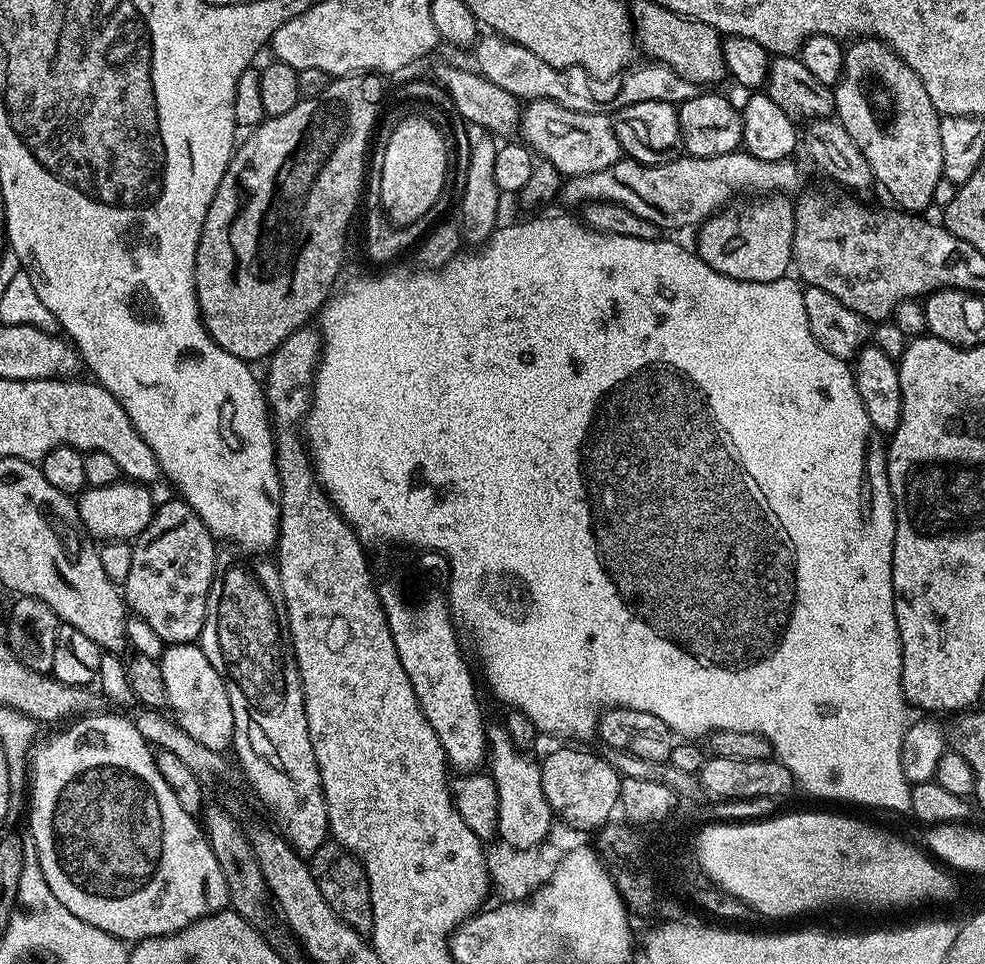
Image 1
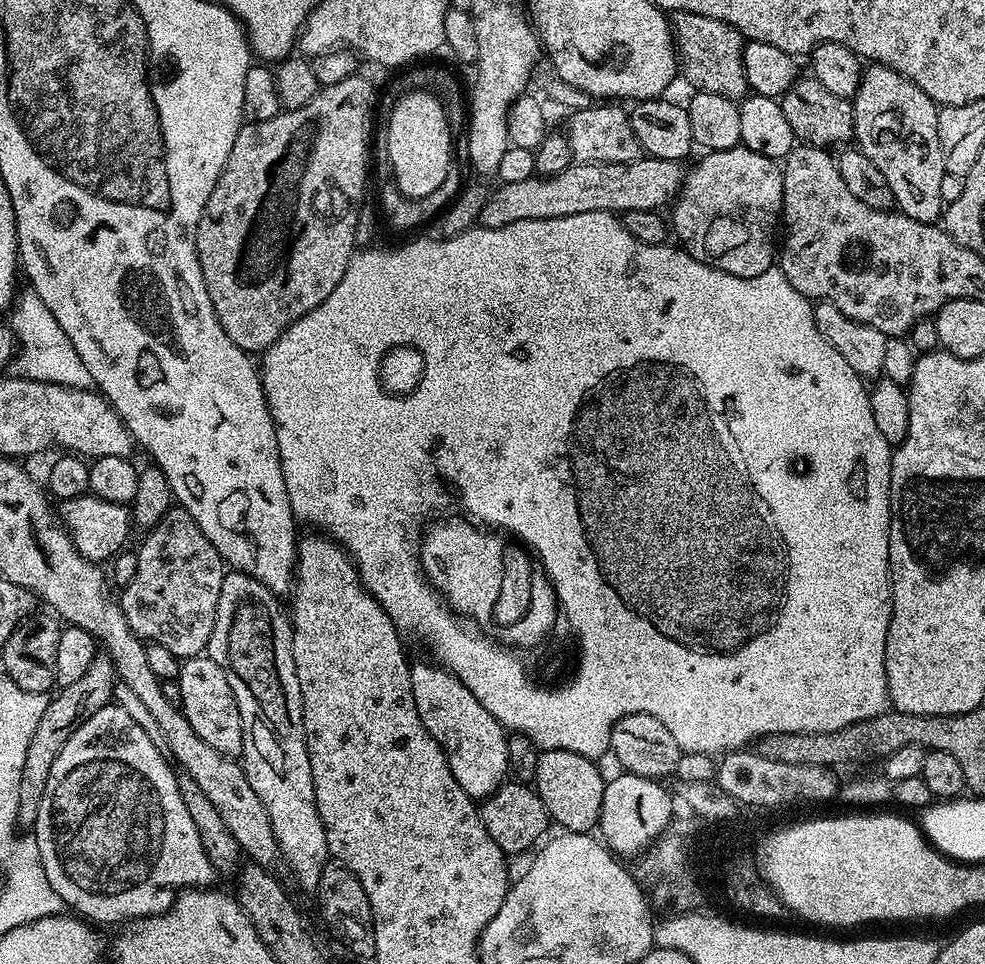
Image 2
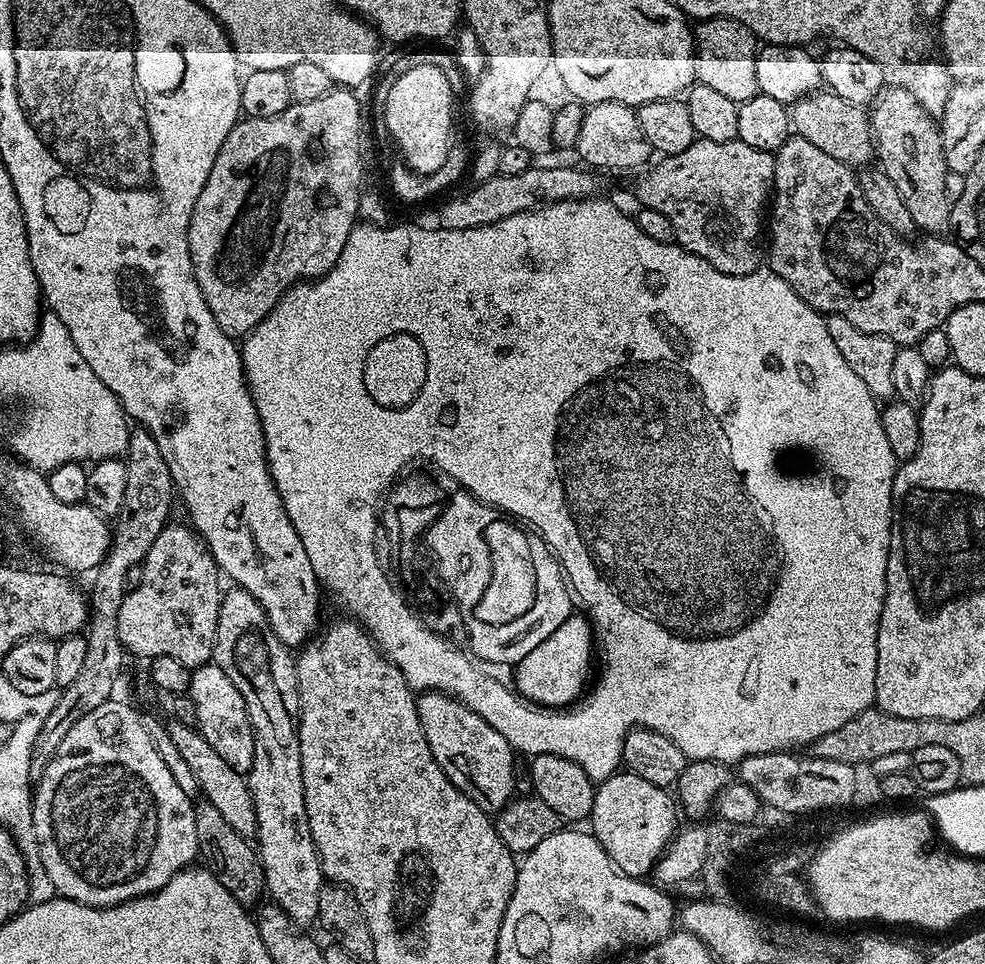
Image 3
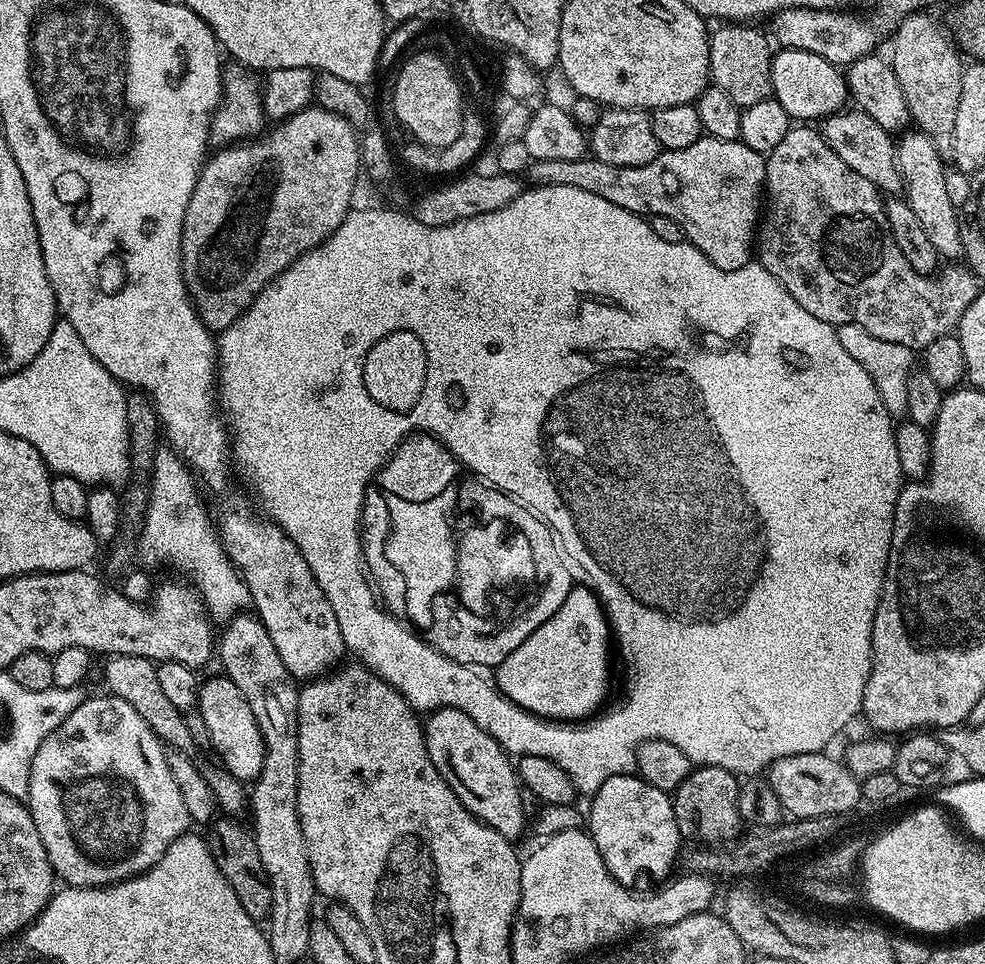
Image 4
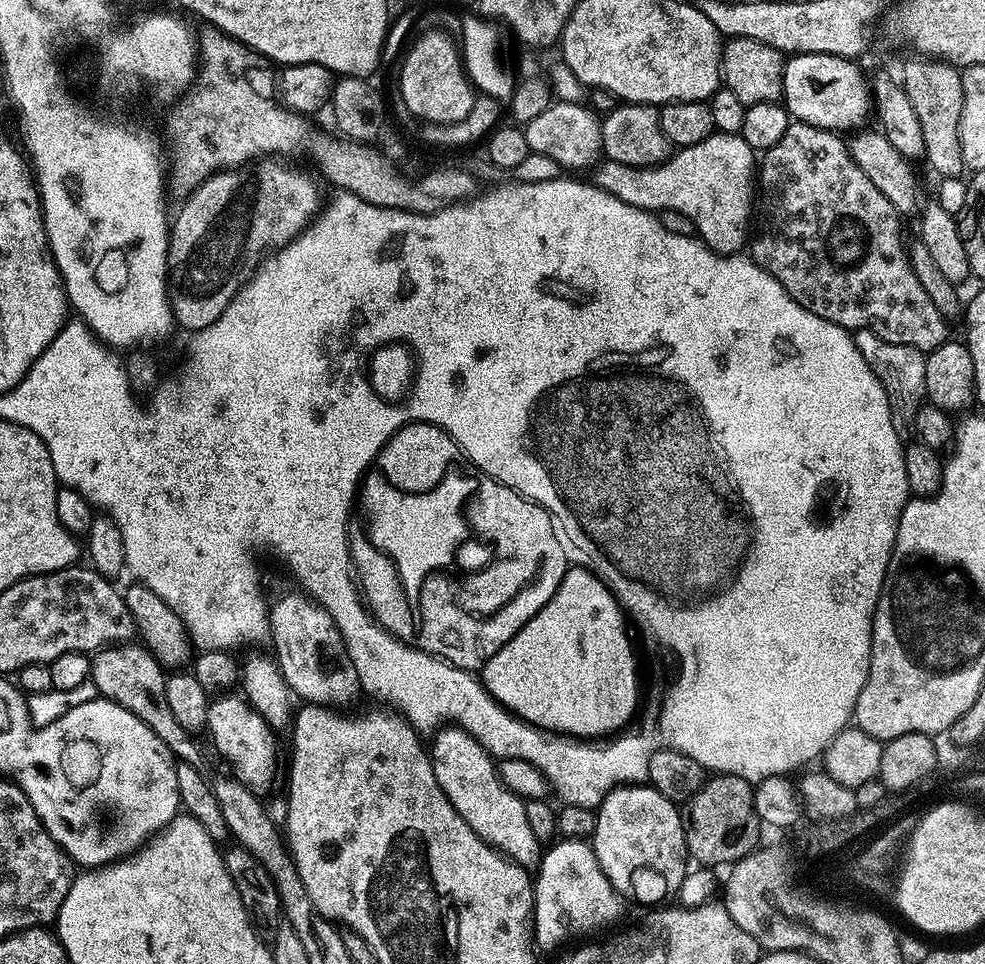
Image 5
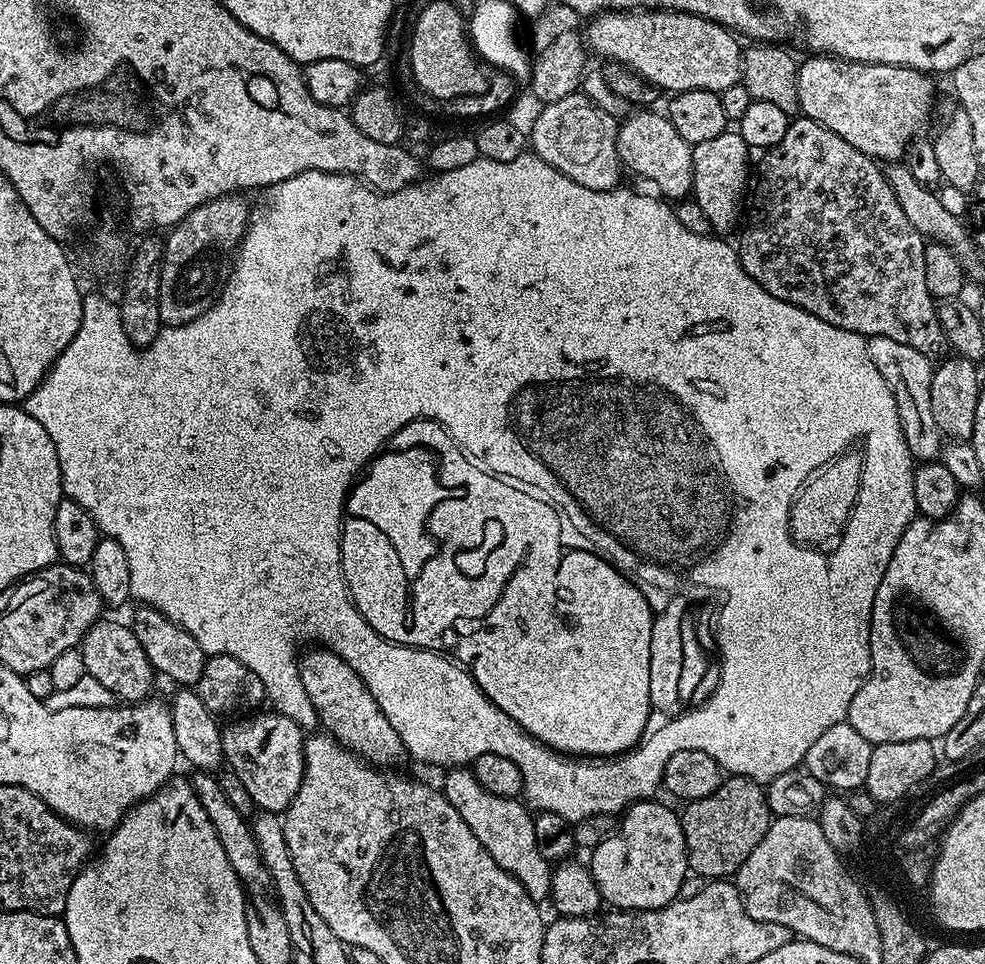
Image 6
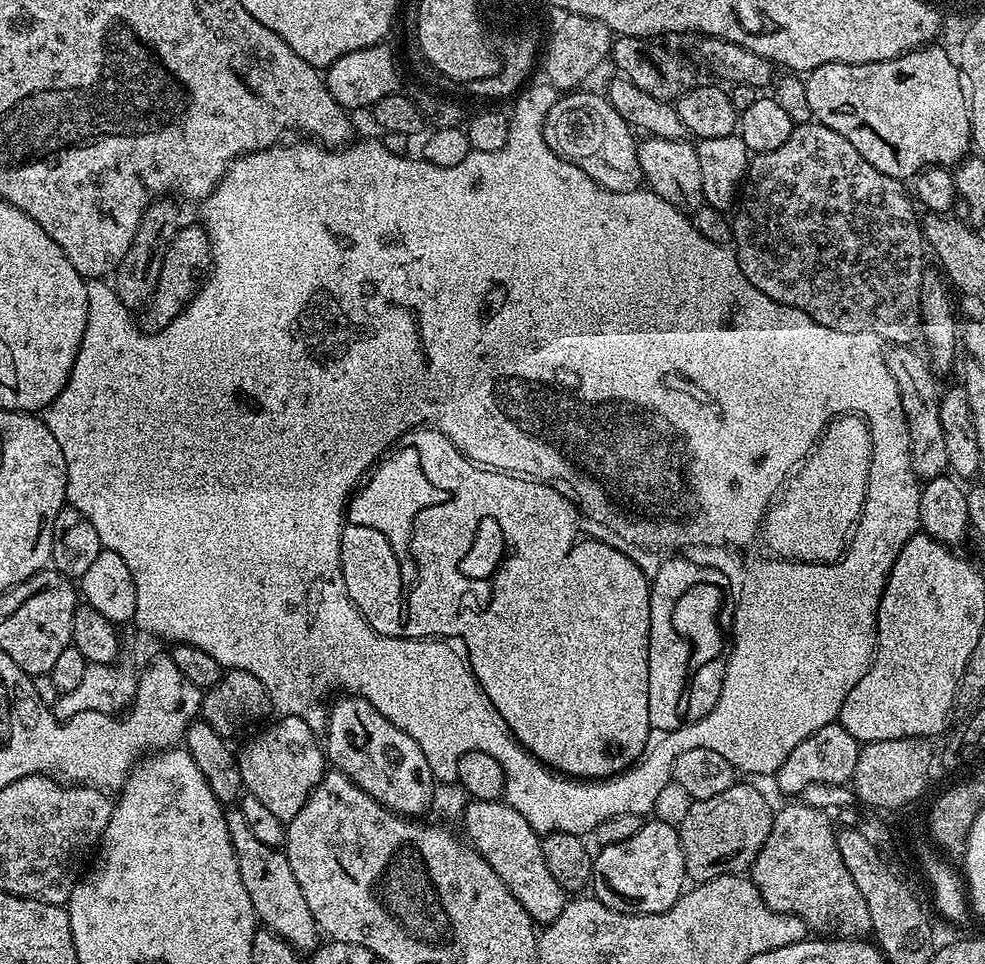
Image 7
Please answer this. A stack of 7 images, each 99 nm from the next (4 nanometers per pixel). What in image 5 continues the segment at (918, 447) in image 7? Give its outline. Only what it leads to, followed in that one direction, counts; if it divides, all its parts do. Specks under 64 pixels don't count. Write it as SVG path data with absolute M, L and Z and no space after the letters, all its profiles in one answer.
M868 328L855 329L854 339L862 358L866 358L866 362L880 379L880 385L886 390L894 430L900 436L901 441L911 441L916 426L916 415L920 405L926 400L925 353L919 352L914 346L886 342L886 338L878 338L878 334L874 334Z

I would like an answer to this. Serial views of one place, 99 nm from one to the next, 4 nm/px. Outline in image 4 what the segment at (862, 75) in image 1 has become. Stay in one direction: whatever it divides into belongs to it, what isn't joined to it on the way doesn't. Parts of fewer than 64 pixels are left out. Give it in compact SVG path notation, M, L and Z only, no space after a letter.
M908 130L895 141L896 165L900 171L902 192L908 201L910 210L914 210L922 230L926 230L934 250L945 261L960 260L964 255L960 237L960 217L958 210L950 204L946 195L944 177L946 165L940 157L941 149L935 141L919 130Z

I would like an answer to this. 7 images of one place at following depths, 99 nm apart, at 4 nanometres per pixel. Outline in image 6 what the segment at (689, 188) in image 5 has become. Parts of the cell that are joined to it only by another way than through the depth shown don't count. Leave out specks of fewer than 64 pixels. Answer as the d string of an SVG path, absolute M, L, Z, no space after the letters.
M725 130L710 142L695 145L692 150L691 195L702 206L706 218L710 218L713 233L728 234L742 216L742 205L750 188L750 164L748 168L748 143L740 137L739 131Z

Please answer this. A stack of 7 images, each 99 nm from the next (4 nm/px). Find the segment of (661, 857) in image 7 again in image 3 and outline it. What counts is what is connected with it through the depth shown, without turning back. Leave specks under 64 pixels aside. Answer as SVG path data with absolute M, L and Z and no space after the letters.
M620 770L596 788L590 831L620 871L625 872L627 876L644 878L647 877L647 872L649 875L655 869L657 861L674 839L674 833L677 831L676 812L678 816L677 805L665 789L654 786L654 782L646 782L646 778L638 778L632 772Z

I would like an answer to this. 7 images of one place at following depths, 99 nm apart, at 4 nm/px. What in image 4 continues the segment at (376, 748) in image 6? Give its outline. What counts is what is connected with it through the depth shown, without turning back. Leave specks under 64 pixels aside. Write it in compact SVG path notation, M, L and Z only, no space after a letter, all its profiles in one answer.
M240 500L226 501L224 513L221 514L220 520L218 519L220 543L223 544L230 562L246 582L251 607L253 609L256 607L255 615L266 626L266 634L270 634L270 642L274 642L274 650L278 650L278 658L282 658L282 666L286 666L286 670L297 681L312 682L328 675L345 659L343 656L346 656L346 649L342 630L338 630L334 606L326 602L326 594L322 594L322 586L318 586L298 546L294 546L292 539L271 520L260 516L255 516Z

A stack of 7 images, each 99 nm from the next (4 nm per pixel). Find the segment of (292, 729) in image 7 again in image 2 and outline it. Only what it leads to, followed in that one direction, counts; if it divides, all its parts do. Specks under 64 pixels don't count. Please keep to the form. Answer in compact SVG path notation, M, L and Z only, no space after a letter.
M207 654L187 657L181 663L178 683L182 694L178 707L190 726L194 726L198 738L202 738L206 746L214 746L214 750L223 756L239 757L244 751L242 714L238 714L238 702L234 702L234 690L230 690L230 682L226 682L222 666L218 666Z

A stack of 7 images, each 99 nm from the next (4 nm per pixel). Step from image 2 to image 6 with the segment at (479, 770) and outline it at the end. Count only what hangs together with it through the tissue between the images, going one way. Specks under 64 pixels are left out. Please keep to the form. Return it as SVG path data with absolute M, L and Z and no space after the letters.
M457 766L449 768L443 773L444 784L442 791L445 798L458 810L462 822L470 826L474 838L486 846L486 854L506 870L526 890L531 900L544 902L552 894L553 865L542 856L538 850L537 839L534 838L533 813L519 799L498 798L498 794L490 794L485 787L481 786L478 778L474 778L471 767Z

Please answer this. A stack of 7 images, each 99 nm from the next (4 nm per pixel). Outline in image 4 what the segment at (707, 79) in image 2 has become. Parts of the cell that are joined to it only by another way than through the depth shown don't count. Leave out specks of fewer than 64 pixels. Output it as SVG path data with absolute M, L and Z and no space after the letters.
M724 22L720 29L713 31L708 37L710 50L711 83L737 104L742 110L754 106L754 102L762 102L772 96L772 57L773 45L769 37L759 32L759 27L749 26L744 22Z

